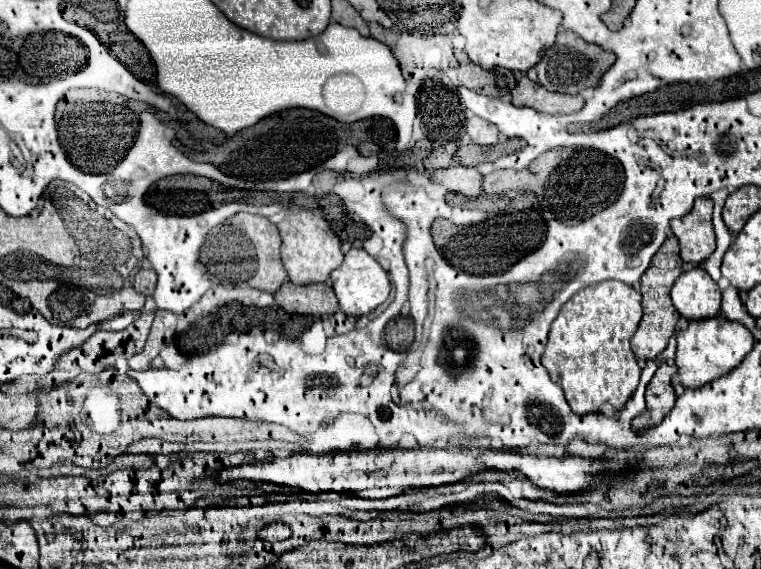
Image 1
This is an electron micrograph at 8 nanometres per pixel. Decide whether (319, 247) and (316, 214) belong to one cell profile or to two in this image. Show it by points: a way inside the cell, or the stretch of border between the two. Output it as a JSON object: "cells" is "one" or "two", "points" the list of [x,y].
{"cells":"one","points":[[308,231]]}

